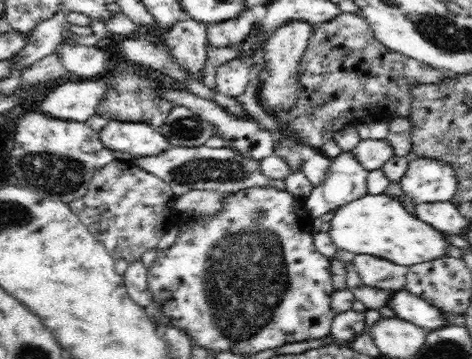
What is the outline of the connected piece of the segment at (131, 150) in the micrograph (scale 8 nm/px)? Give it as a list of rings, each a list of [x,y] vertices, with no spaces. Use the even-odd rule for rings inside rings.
[[[109,120],[97,131],[103,145],[111,151],[123,151],[135,156],[160,155],[170,147],[167,138],[148,123]]]

